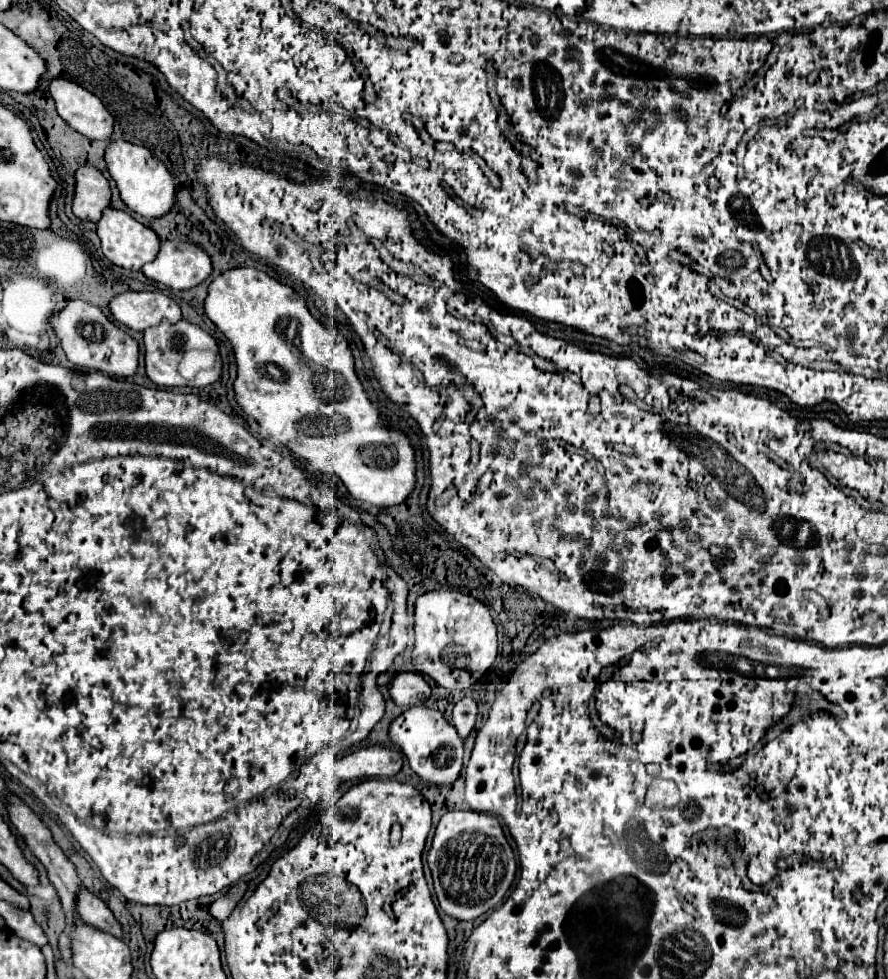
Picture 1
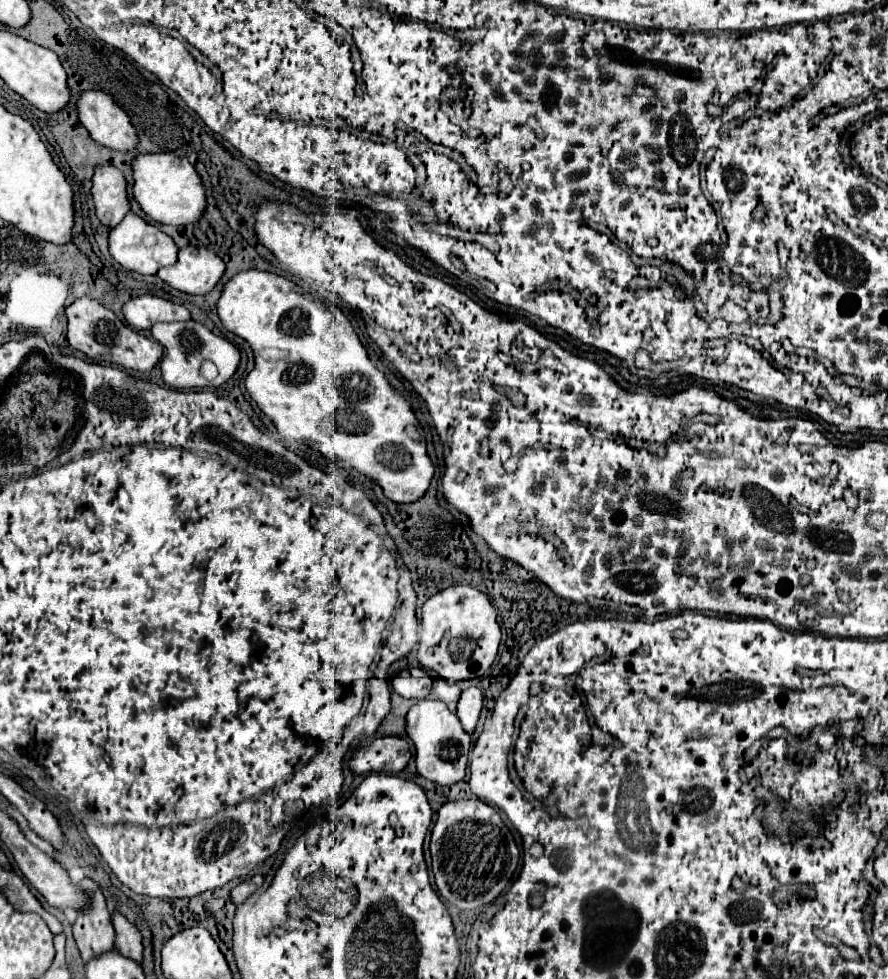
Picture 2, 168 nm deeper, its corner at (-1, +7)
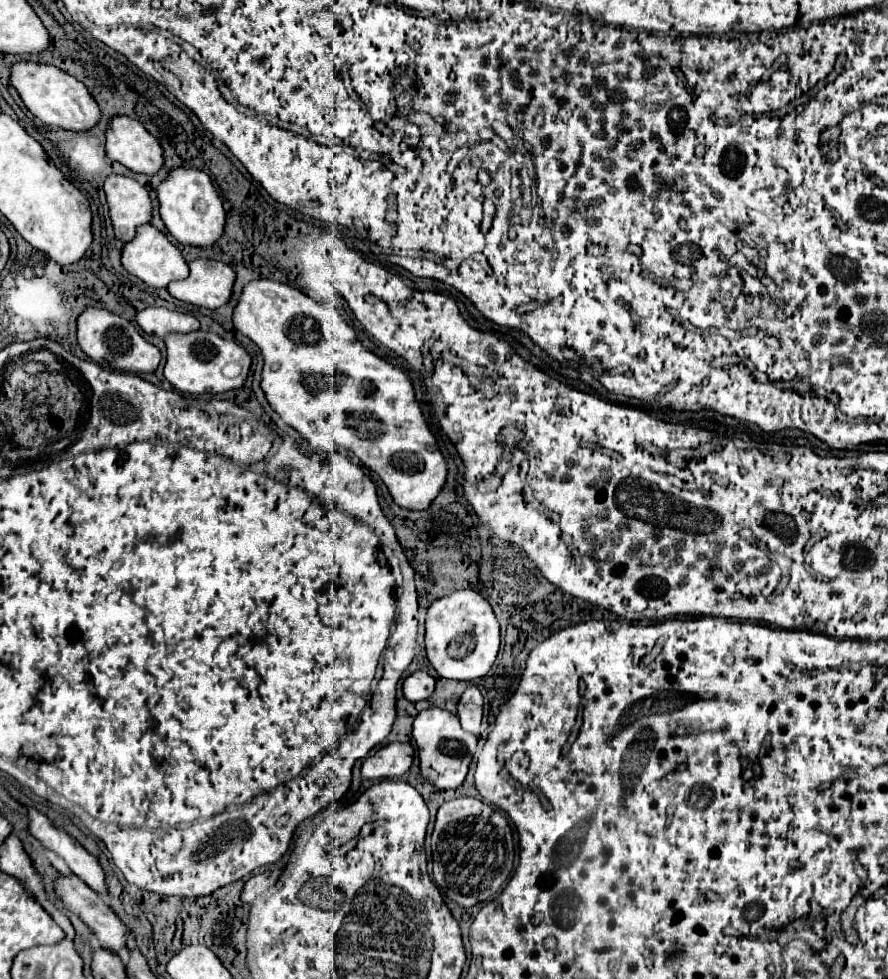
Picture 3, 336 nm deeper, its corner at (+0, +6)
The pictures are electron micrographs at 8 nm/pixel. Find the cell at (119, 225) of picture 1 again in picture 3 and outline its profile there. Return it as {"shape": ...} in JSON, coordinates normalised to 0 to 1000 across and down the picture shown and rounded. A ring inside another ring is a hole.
{"shape":[[[161,230],[154,236],[154,242],[145,248],[141,248],[139,252],[139,273],[157,283],[163,291],[168,293],[177,293],[177,295],[186,295],[193,287],[202,287],[202,285],[211,285],[213,283],[213,273],[204,260],[204,256],[181,238],[177,236],[172,230]]]}

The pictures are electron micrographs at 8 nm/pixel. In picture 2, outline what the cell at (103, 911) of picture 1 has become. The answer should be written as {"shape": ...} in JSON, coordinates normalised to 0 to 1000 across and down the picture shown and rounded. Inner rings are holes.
{"shape":[[[126,932],[126,944],[131,950],[131,960],[128,960],[128,968],[144,977],[151,979],[153,983],[160,981],[160,956],[155,952],[155,948],[151,944],[146,944],[135,932]]]}

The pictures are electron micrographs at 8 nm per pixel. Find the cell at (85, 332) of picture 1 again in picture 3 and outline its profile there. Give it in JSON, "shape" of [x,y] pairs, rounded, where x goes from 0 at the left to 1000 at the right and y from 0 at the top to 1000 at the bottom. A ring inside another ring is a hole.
{"shape":[[[100,314],[87,326],[87,346],[91,359],[114,375],[127,379],[148,379],[148,381],[172,381],[181,369],[181,361],[175,352],[163,348],[159,340],[139,324],[123,320],[120,316]]]}

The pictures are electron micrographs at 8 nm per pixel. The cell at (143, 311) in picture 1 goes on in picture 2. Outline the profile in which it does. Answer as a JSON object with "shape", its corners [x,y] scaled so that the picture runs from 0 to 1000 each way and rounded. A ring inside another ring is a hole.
{"shape":[[[153,302],[146,304],[137,313],[137,321],[146,333],[153,337],[167,337],[176,329],[196,329],[196,327],[214,327],[214,319],[198,308],[178,302]]]}

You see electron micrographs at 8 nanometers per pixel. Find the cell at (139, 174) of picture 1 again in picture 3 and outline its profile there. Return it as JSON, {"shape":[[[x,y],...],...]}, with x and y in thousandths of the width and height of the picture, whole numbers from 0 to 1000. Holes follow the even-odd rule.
{"shape":[[[202,171],[190,179],[188,187],[181,187],[177,191],[177,199],[181,207],[181,213],[179,213],[181,224],[188,230],[190,238],[204,250],[229,252],[229,254],[244,250],[253,234],[253,213],[233,177],[222,175],[222,173]]]}

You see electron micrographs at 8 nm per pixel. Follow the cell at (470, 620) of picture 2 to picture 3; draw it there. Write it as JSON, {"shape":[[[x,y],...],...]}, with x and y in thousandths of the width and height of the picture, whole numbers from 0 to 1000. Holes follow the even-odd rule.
{"shape":[[[533,602],[488,614],[479,630],[479,665],[483,677],[501,694],[533,696],[546,692],[562,665],[562,634],[551,614]]]}

